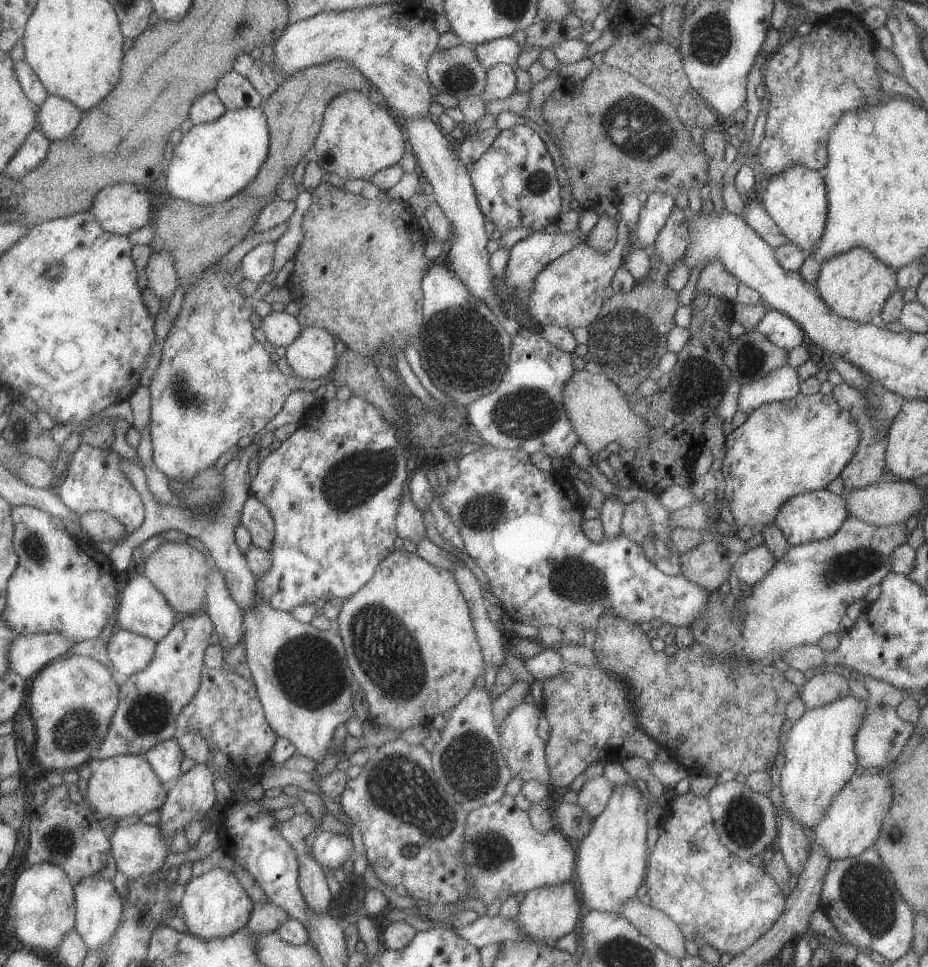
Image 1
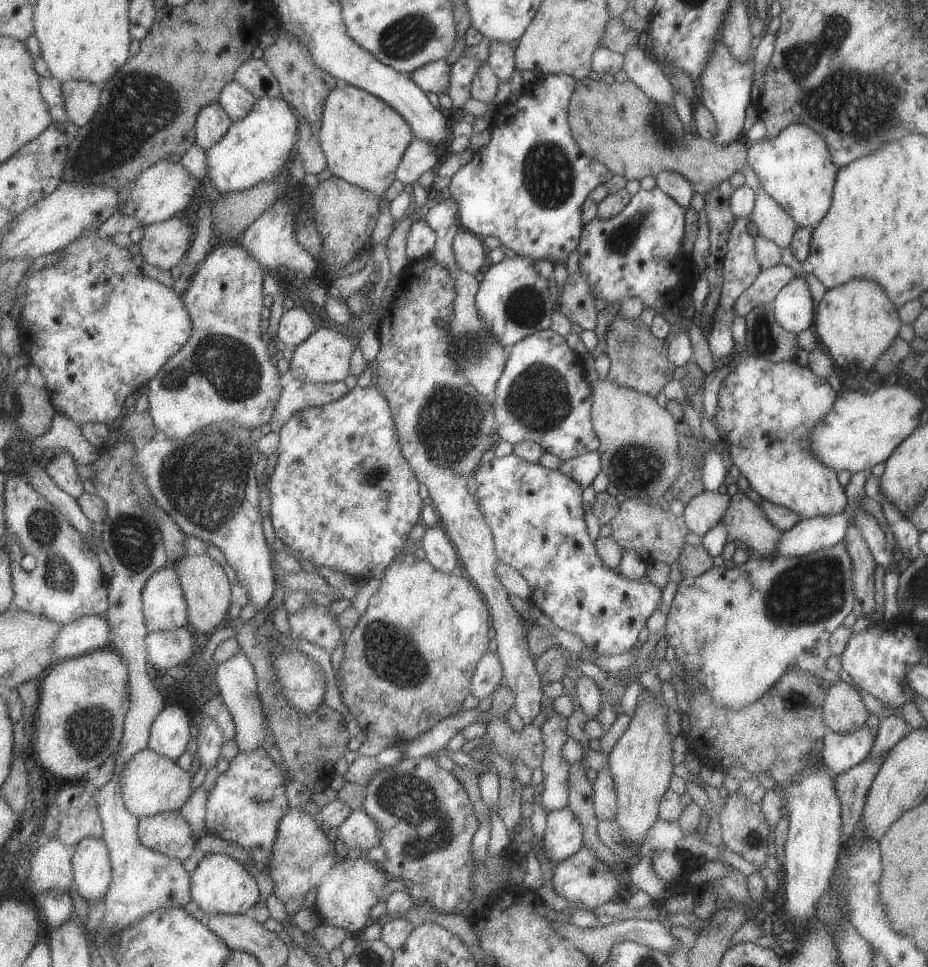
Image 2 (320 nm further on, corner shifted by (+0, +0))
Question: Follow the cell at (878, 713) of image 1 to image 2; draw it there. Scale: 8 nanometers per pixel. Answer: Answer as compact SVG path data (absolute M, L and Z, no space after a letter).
M867 725L851 734L841 734L827 729L822 740L822 751L820 754L820 765L825 767L831 775L836 775L862 762L862 758L870 751L874 738L869 735Z

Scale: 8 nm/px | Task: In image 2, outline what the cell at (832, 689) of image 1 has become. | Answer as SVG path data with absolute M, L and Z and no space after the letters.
M832 677L822 706L825 726L836 733L851 734L865 725L868 714L861 692L854 685Z

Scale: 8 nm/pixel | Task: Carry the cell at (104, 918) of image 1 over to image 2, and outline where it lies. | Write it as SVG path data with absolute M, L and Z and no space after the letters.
M89 837L75 847L74 882L79 896L86 902L105 900L114 877L108 842L103 837Z

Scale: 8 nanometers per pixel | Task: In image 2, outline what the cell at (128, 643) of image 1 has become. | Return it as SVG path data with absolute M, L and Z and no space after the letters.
M189 625L172 631L150 632L146 641L151 665L159 670L185 664L195 654L195 636Z

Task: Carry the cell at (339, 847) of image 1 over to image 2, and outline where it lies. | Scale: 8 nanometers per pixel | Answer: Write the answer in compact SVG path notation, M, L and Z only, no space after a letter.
M363 808L353 811L337 832L349 850L358 848L363 855L382 844L381 827Z

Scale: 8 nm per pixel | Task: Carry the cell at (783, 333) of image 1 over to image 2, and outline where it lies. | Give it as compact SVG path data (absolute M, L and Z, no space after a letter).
M803 276L793 277L773 300L775 320L787 331L797 334L813 324L813 299Z

